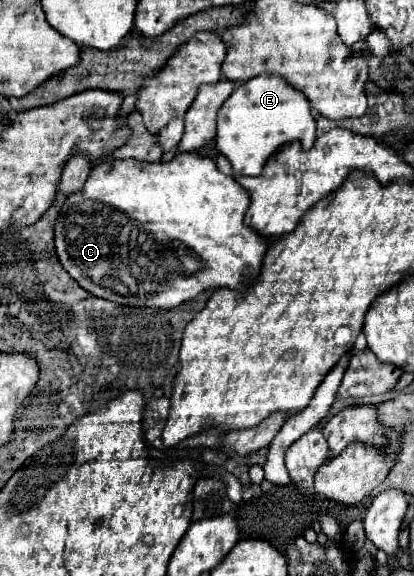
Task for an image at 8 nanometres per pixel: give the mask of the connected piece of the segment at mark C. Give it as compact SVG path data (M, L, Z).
M176 154L170 162L136 162L136 160L106 160L96 164L90 174L86 184L82 186L80 192L72 194L72 198L66 198L66 202L60 208L60 214L54 224L54 246L56 246L56 256L60 258L60 264L68 274L88 292L92 292L98 298L112 300L118 304L128 304L128 306L152 306L152 308L176 308L186 300L192 300L194 296L206 292L208 288L232 288L232 290L244 290L252 280L258 276L262 258L268 250L268 240L262 238L260 234L254 234L250 226L244 224L244 216L250 204L248 192L232 178L222 174L214 160L196 156L196 154Z

